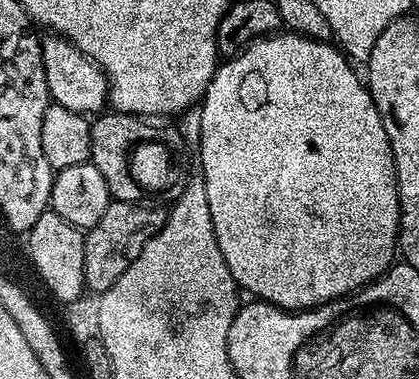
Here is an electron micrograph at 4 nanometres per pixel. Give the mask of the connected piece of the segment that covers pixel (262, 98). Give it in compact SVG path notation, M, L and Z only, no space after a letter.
M281 31L261 38L241 50L235 57L218 64L217 73L207 87L201 109L201 169L207 187L207 203L211 207L211 223L215 227L215 239L231 275L242 290L245 289L258 301L266 301L281 309L304 311L316 309L329 301L337 301L351 293L364 289L370 281L376 281L394 264L393 249L399 245L401 204L397 202L397 168L393 152L383 127L383 119L369 93L368 84L352 69L350 58L336 44L304 37L298 32Z

